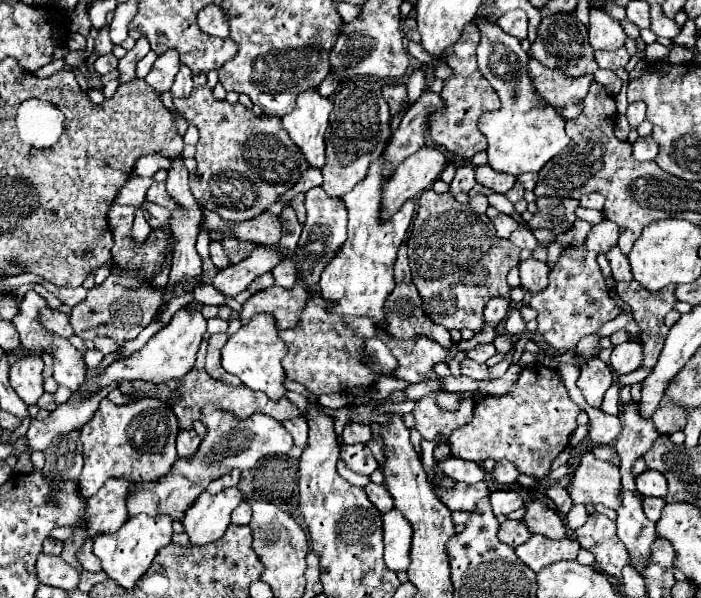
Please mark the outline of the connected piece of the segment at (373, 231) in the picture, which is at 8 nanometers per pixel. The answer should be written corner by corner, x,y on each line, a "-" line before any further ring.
378,157
368,171
368,177
356,185
350,193
342,197
346,209
348,209
348,239
344,243
344,249
336,253
336,257
330,261
328,269
324,269
320,277
320,295
326,301
326,309
330,313
346,317
368,317
376,323
376,327
384,329
386,315
384,315
384,303
386,297
394,291
394,261
398,255
398,247
406,237
408,225
412,221
416,203
406,201
404,207
390,219
380,221
380,193
384,189
384,179
380,173
382,157

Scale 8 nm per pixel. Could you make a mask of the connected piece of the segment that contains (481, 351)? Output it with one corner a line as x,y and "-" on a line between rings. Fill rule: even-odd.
484,343
484,345
476,345
474,349
470,349
470,351
466,353
466,357
474,359
476,363
486,363
486,359
492,357
494,353
496,353
494,345
492,345
492,343

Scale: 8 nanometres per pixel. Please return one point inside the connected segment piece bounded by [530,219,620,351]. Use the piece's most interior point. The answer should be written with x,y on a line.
576,302

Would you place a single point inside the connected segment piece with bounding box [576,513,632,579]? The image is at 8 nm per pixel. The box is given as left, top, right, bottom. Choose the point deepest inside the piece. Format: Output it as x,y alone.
597,535

